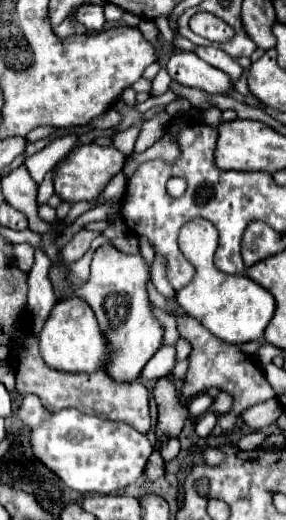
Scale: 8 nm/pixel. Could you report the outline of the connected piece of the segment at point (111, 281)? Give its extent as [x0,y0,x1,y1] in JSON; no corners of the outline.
[75,243,163,381]

